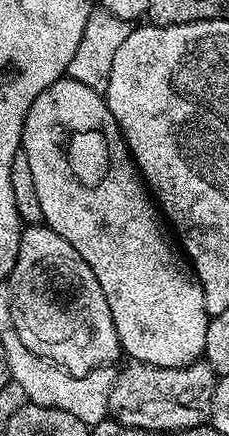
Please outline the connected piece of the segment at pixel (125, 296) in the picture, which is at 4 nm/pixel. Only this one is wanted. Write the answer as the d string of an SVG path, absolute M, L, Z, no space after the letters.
M69 77L48 85L48 89L32 101L32 109L28 109L20 150L28 157L28 166L32 168L42 223L60 233L60 237L88 261L88 269L96 273L96 281L100 281L100 289L104 289L104 297L108 297L108 309L112 309L112 321L123 352L127 356L130 354L133 362L157 367L186 367L199 362L206 349L206 330L211 321L206 313L202 287L180 254L131 159L126 140L110 115L103 92L80 85L80 81Z

